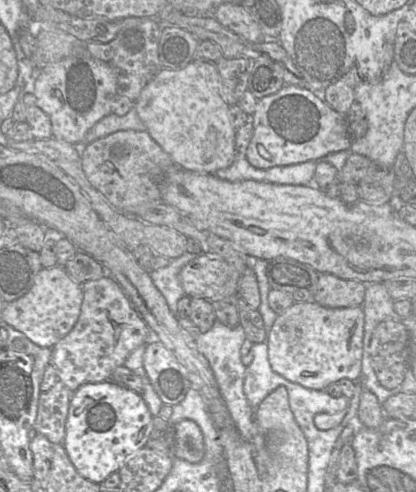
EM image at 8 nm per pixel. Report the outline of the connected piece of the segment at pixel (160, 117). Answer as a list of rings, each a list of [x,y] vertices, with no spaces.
[[[194,60],[178,70],[161,69],[135,102],[137,114],[147,132],[172,158],[175,165],[188,171],[207,174],[229,167],[236,159],[236,129],[229,119],[229,106],[222,97],[221,80],[216,66],[208,61]]]

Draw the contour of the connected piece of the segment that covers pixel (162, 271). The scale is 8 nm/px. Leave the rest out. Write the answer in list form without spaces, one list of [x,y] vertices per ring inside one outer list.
[[[185,252],[180,257],[172,259],[166,267],[153,269],[149,272],[154,285],[164,296],[174,315],[177,315],[178,301],[186,295],[179,280],[179,273],[188,262],[198,255]]]

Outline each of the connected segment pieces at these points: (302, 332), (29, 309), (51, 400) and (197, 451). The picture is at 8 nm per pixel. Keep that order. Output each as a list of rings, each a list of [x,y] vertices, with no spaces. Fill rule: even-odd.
[[[294,302],[289,308],[283,313],[279,314],[267,334],[266,343],[268,345],[268,359],[271,368],[274,372],[281,375],[290,382],[302,385],[305,388],[313,390],[324,391],[325,388],[340,379],[347,378],[352,381],[358,381],[362,373],[362,356],[363,356],[363,338],[364,338],[364,323],[365,316],[361,306],[356,307],[341,307],[341,308],[330,308],[324,307],[317,302]]]
[[[64,267],[42,268],[25,295],[4,305],[1,320],[25,334],[36,345],[52,349],[77,323],[82,301],[81,284],[74,281]]]
[[[58,381],[49,391],[42,392],[33,431],[47,437],[52,444],[62,444],[73,393],[61,381]]]
[[[182,420],[174,425],[175,445],[173,458],[190,463],[199,463],[205,454],[203,435],[199,426],[191,420]]]

